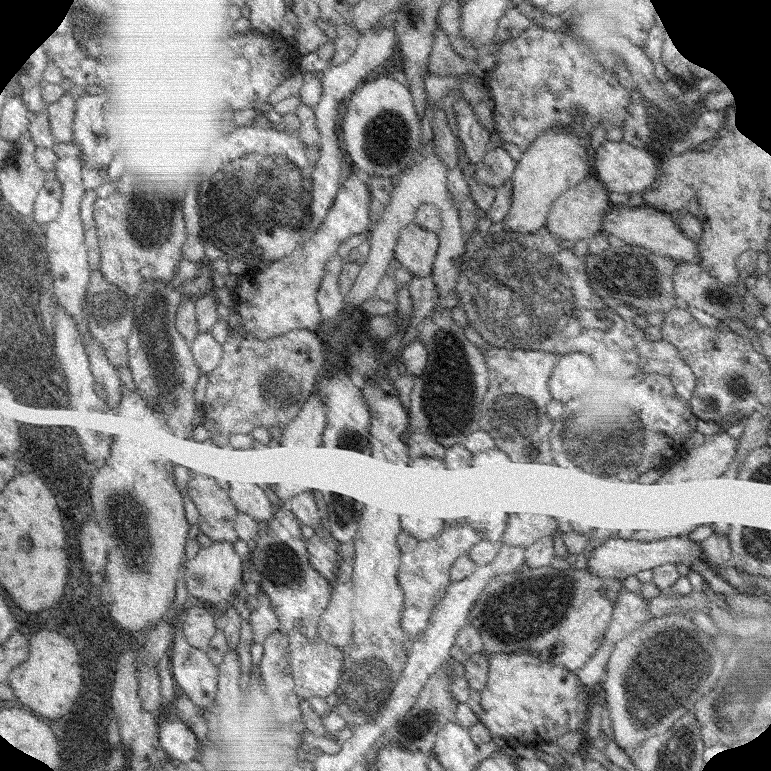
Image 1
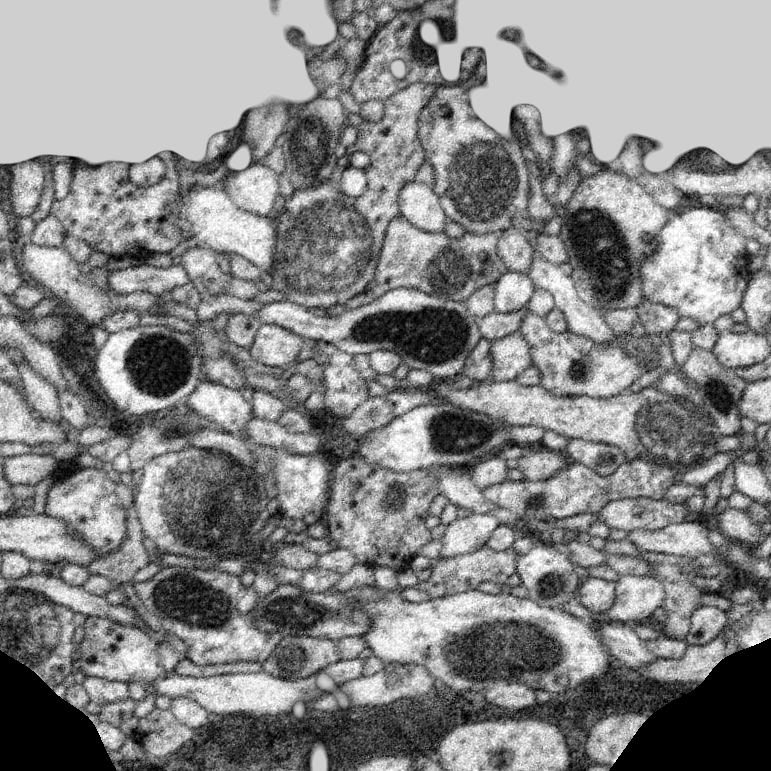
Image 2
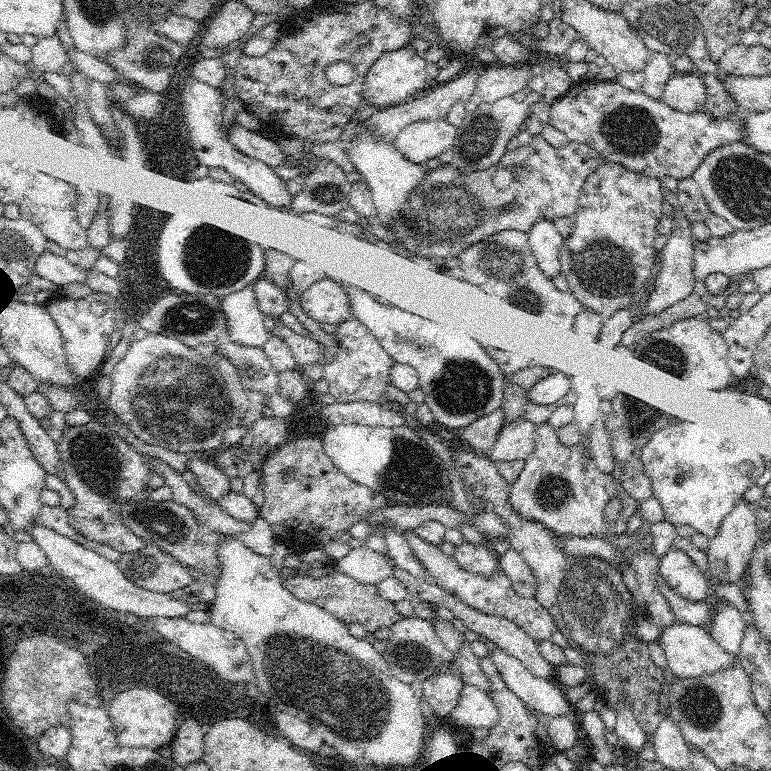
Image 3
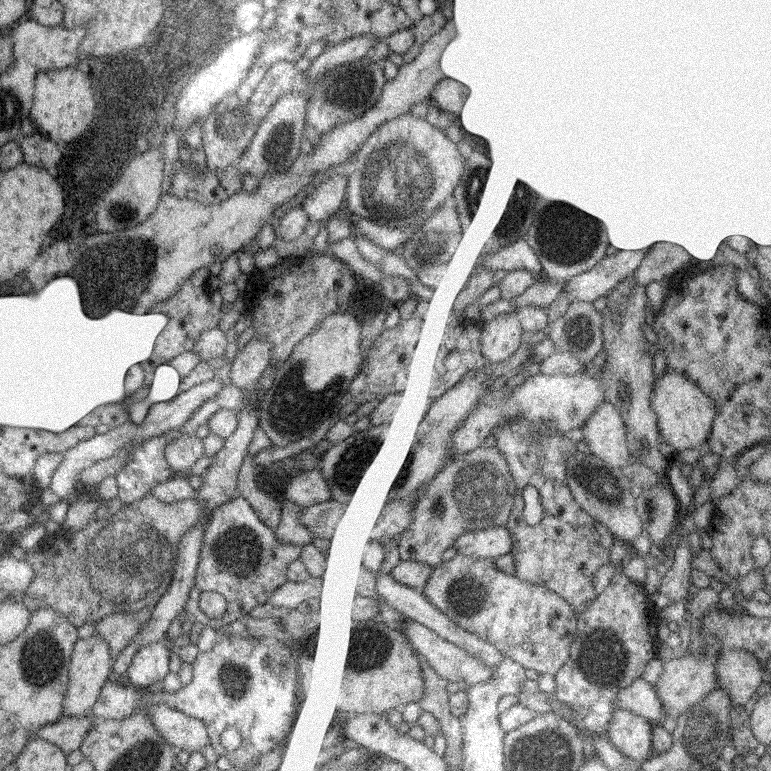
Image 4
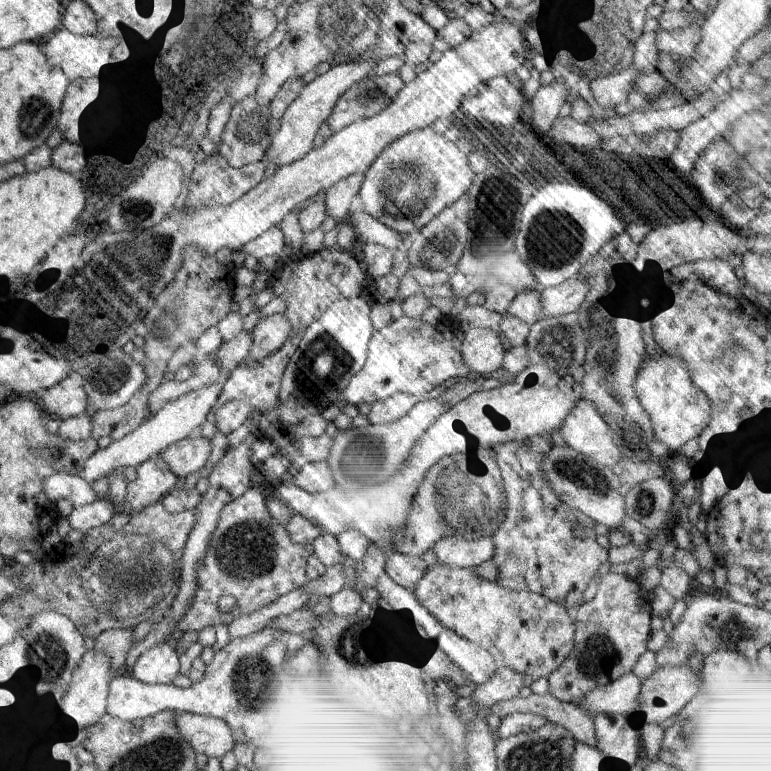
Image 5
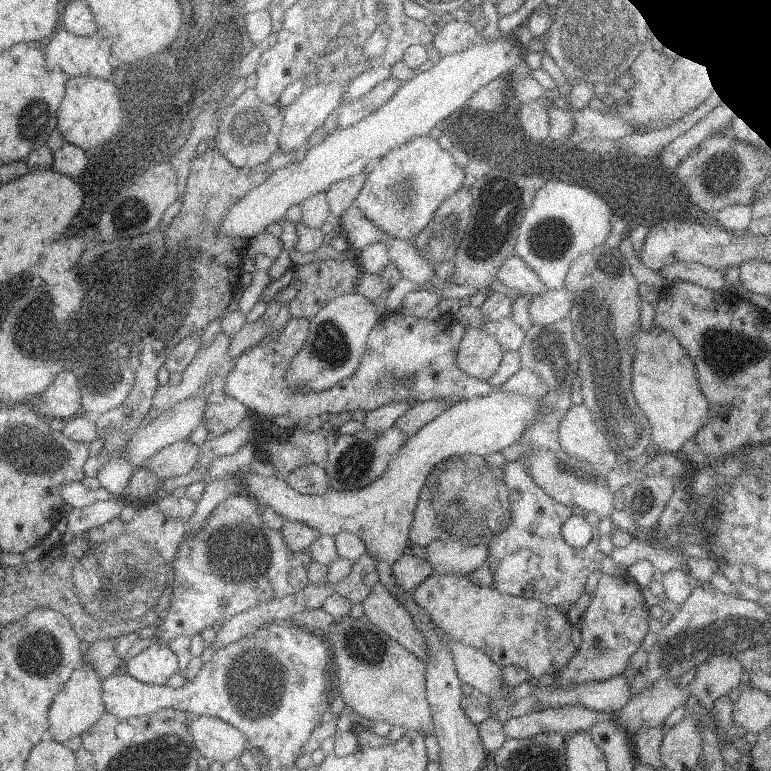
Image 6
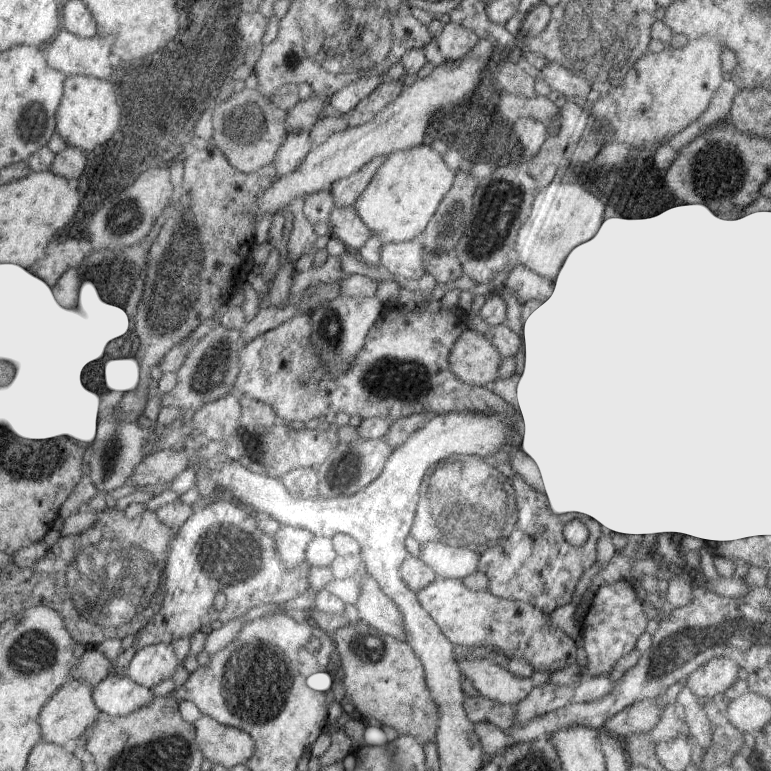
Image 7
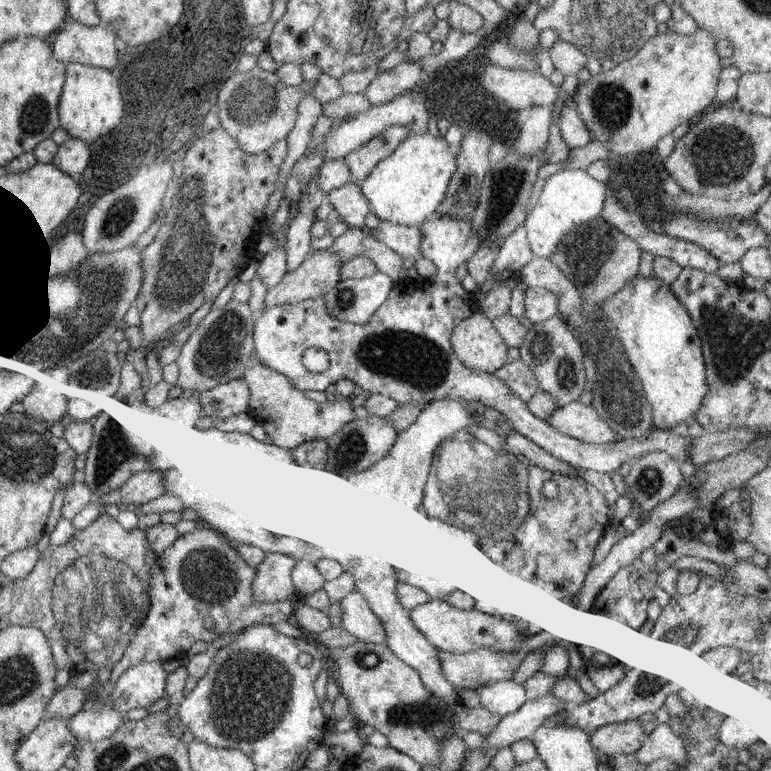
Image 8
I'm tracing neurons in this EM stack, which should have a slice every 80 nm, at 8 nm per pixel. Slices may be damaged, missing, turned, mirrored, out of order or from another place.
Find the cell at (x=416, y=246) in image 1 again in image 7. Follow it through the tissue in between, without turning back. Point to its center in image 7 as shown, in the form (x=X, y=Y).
(x=474, y=359)

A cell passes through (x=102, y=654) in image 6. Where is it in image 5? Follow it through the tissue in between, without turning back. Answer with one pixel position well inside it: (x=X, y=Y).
(x=118, y=642)

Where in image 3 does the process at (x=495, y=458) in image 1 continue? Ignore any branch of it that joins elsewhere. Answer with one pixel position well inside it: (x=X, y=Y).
(x=550, y=389)

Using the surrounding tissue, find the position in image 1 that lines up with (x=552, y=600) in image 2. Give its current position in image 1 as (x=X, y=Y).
(x=186, y=586)

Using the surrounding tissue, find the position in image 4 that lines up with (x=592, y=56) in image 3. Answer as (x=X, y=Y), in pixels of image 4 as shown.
(x=680, y=635)

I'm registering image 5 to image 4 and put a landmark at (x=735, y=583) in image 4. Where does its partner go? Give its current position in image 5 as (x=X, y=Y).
(x=732, y=574)

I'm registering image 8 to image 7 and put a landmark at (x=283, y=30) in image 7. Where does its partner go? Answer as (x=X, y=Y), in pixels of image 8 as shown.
(x=293, y=8)

